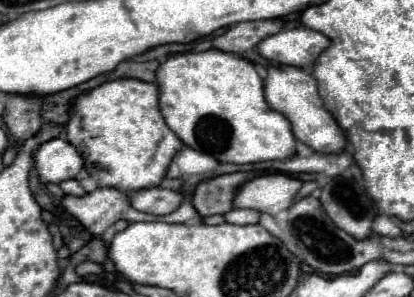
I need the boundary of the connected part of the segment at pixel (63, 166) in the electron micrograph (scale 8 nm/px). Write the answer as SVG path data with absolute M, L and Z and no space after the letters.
M56 136L36 150L34 164L42 182L58 184L62 180L76 178L76 174L84 166L84 160L70 142Z

